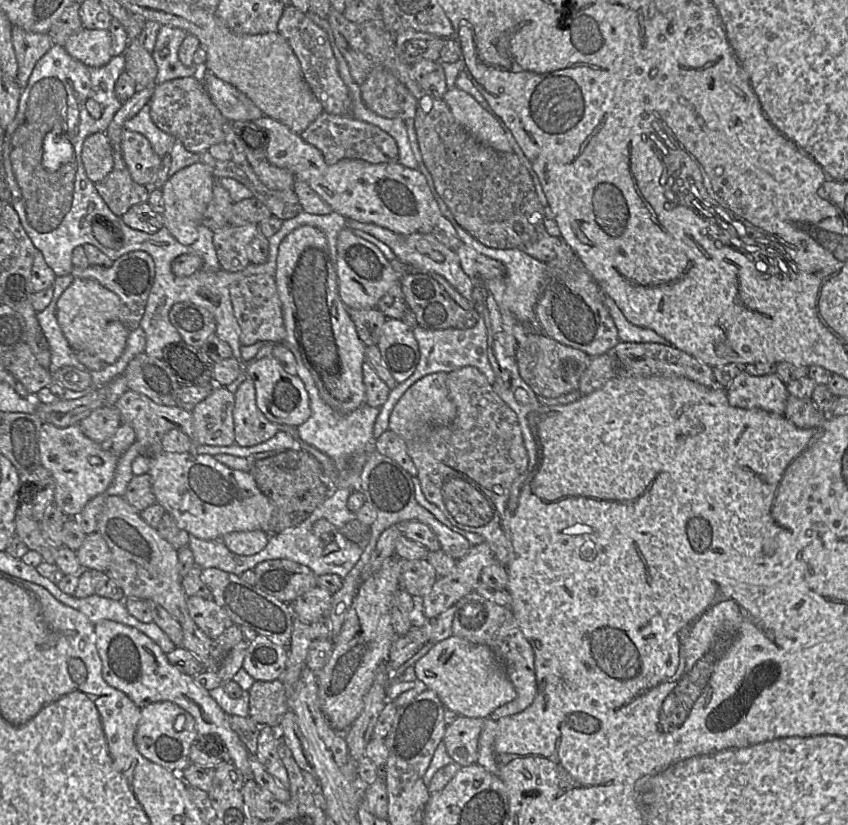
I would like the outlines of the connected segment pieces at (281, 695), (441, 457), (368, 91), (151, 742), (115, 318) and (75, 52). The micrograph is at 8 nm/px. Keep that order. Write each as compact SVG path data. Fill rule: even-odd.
M281 680L255 681L247 693L249 717L260 726L279 726L289 710Z
M465 366L457 370L447 373L446 386L448 389L449 397L455 407L456 417L454 421L446 426L429 426L422 429L413 438L407 441L407 452L412 459L416 470L416 478L419 481L420 488L426 500L431 504L437 506L445 515L448 521L455 527L465 531L473 532L483 536L485 541L490 546L494 560L507 566L513 557L513 547L511 542L510 520L512 513L508 508L508 498L513 481L519 474L529 471L528 465L528 451L524 444L524 439L521 431L520 424L516 413L494 392L492 384L490 384L485 377L476 367Z
M375 67L360 88L365 106L379 116L402 120L415 118L418 100L385 67Z
M169 701L154 702L141 709L134 740L143 757L173 773L180 773L191 764L190 749L195 742L204 745L216 744L211 740L199 738L191 714Z
M75 278L56 305L60 328L75 352L91 354L106 364L115 363L125 350L129 330L120 320L121 300L96 280Z
M83 29L69 37L63 47L73 58L90 67L103 66L114 56L107 30Z

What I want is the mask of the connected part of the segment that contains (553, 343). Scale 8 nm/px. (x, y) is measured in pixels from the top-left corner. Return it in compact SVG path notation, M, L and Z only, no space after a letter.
M528 331L517 343L516 359L521 378L538 397L555 398L578 390L579 381L590 363L583 351L564 345L541 331Z

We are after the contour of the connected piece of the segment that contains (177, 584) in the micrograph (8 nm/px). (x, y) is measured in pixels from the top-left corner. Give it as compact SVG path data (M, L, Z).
M106 496L98 517L97 531L111 551L111 562L105 573L123 590L126 598L153 600L173 616L182 627L182 645L208 669L212 639L193 621L187 608L187 598L179 573L177 550L157 530L148 525L140 513L124 497Z

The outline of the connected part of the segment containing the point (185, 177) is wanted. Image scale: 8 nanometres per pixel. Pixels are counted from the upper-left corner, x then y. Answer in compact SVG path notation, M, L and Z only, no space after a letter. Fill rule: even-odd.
M200 161L174 173L161 186L164 227L185 246L193 244L198 238L202 216L213 196L214 182L210 168Z

